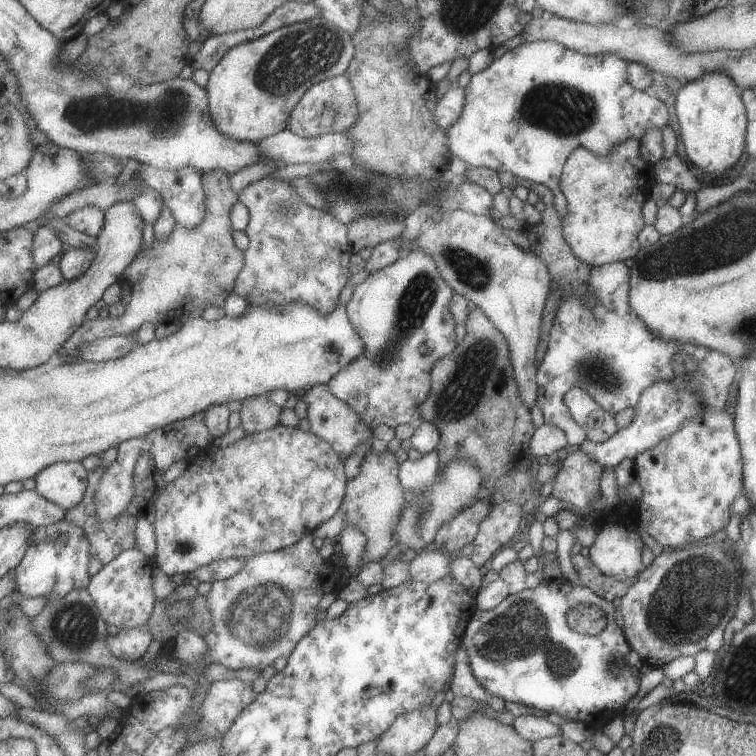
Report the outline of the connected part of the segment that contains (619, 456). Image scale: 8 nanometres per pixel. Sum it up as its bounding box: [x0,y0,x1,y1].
[579,380,703,468]

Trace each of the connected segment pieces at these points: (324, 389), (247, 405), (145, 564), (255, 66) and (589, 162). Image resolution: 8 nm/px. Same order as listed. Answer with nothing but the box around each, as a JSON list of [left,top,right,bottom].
[[301,384,375,462],[241,396,282,434],[88,547,158,629],[207,17,356,143],[559,138,656,267]]

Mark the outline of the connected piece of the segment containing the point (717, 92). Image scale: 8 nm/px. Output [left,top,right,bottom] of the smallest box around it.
[674,72,746,179]

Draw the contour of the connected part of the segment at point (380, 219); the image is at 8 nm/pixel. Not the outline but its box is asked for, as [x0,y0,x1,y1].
[347,214,405,253]

